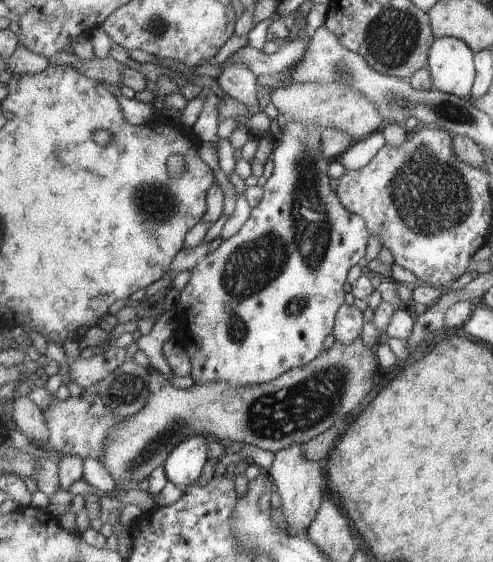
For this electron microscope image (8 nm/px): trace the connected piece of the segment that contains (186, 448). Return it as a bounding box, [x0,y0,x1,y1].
[164,436,210,489]

